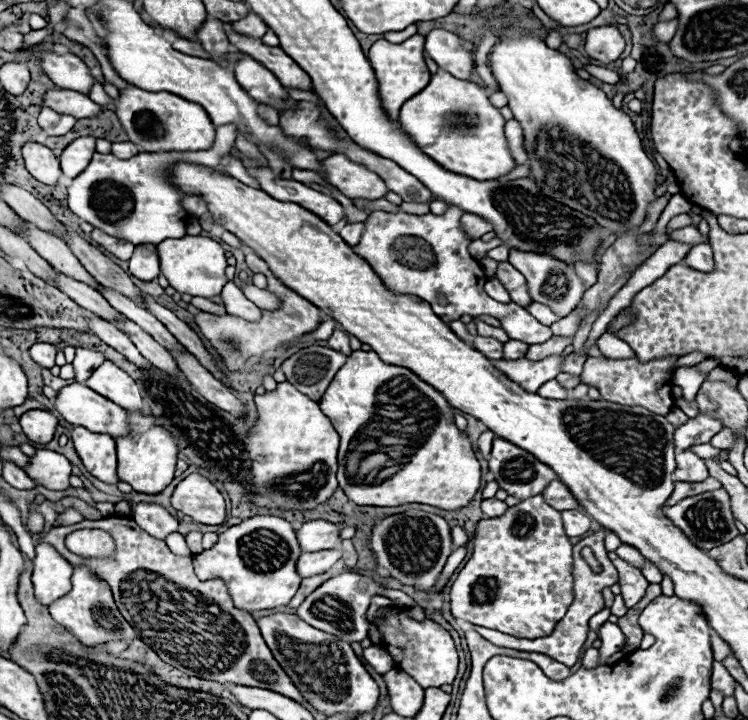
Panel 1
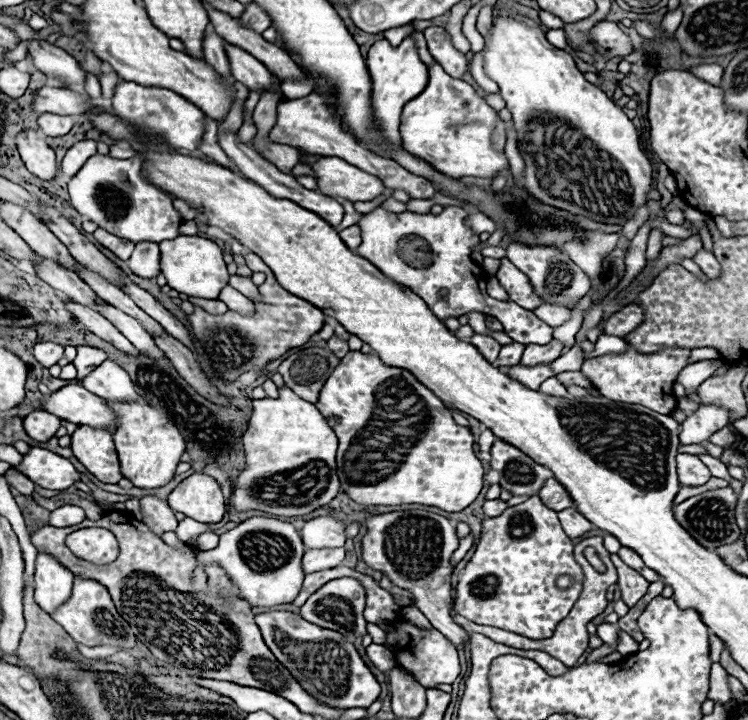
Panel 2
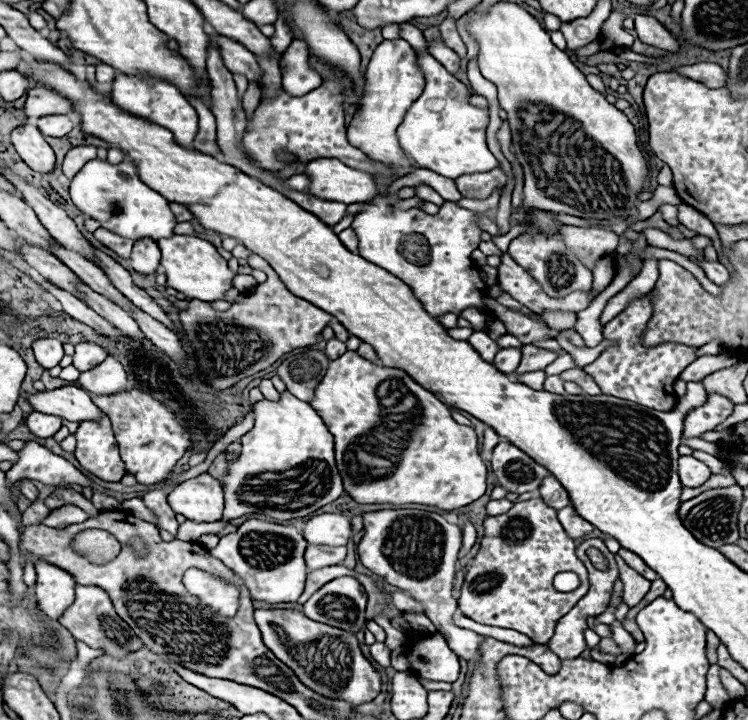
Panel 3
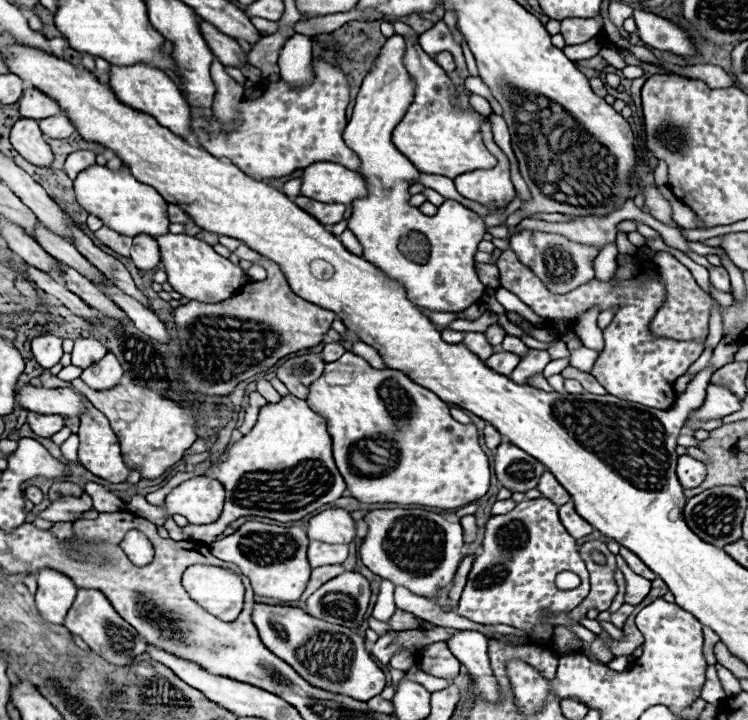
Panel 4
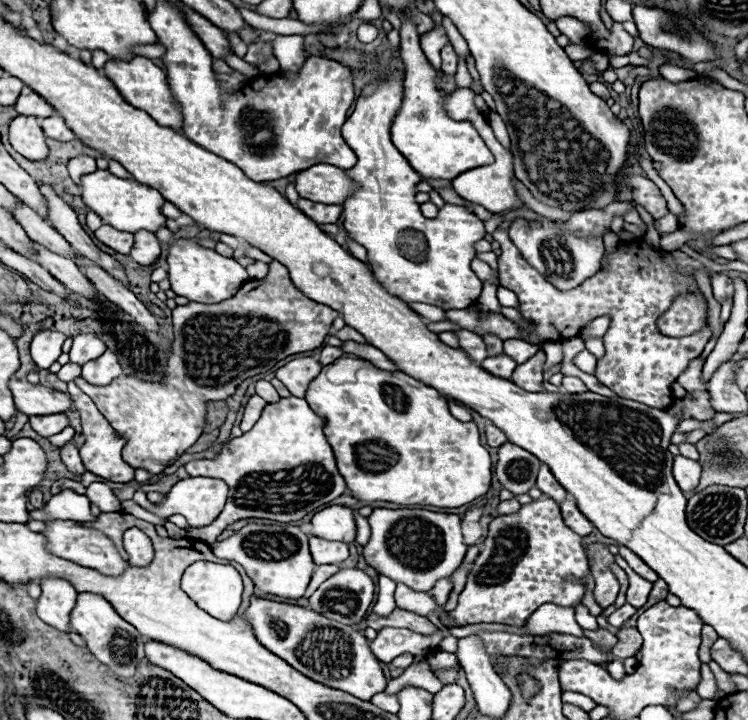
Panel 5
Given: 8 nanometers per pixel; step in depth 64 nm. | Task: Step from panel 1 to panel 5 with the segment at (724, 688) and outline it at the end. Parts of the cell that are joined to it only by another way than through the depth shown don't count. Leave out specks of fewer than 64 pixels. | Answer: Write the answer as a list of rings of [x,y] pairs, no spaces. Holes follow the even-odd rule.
[[[706,664],[700,666],[700,674],[702,674],[702,678],[700,678],[700,682],[698,682],[698,686],[696,686],[694,690],[700,694],[700,698],[712,700],[714,694],[716,694],[716,682],[714,682],[714,676],[712,676],[712,672],[710,672],[710,668],[708,668]]]

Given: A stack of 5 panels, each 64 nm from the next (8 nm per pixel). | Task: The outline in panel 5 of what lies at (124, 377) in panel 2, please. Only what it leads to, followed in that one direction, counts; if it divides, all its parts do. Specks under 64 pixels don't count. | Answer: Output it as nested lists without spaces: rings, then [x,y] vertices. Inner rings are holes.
[[[106,350],[100,358],[90,360],[86,364],[82,364],[82,376],[98,386],[106,386],[108,382],[112,382],[112,378],[122,374],[122,366],[116,358],[114,352]]]

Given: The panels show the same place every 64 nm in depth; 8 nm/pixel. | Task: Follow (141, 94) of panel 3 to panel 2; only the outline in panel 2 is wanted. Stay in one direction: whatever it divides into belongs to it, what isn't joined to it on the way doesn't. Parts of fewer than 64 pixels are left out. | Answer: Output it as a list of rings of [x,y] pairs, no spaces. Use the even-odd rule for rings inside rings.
[[[120,80],[114,96],[112,108],[118,116],[122,116],[132,126],[140,128],[146,134],[162,134],[164,144],[176,150],[196,150],[198,142],[204,136],[204,116],[198,106],[188,102],[184,96],[176,94],[168,88],[154,88],[154,86],[140,86],[136,82]]]

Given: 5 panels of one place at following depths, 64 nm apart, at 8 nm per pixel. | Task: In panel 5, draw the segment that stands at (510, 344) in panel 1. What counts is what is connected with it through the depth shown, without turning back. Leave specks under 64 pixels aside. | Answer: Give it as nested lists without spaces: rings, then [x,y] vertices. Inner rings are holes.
[[[500,354],[500,356],[490,356],[490,358],[486,358],[486,360],[482,362],[482,368],[488,370],[490,374],[498,376],[498,378],[506,378],[506,380],[508,380],[508,378],[512,376],[512,370],[516,368],[516,362],[514,362],[510,356]]]

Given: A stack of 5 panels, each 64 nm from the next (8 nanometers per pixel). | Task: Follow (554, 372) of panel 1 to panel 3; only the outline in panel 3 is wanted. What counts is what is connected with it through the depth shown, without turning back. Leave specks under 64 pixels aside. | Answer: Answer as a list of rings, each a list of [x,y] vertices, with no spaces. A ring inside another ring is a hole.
[[[536,370],[536,372],[528,372],[528,374],[522,374],[522,376],[516,376],[516,380],[520,380],[522,384],[526,384],[526,386],[530,386],[534,390],[542,390],[546,374],[544,374],[544,370]]]

